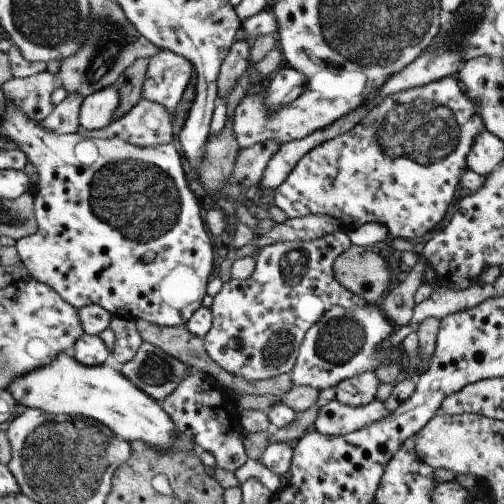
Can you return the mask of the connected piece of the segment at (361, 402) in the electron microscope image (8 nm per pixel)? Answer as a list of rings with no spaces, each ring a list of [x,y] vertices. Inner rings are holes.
[[[374,371],[343,380],[335,387],[335,399],[351,407],[361,407],[371,403],[376,396],[380,381]]]

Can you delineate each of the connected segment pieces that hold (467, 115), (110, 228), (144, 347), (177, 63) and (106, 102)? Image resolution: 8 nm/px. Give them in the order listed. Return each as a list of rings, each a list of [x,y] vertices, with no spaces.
[[[456,75],[445,76],[443,79],[423,84],[422,86],[407,88],[394,95],[383,98],[378,105],[367,112],[366,120],[360,121],[348,132],[338,135],[333,139],[321,142],[310,152],[307,152],[296,163],[292,172],[286,177],[286,180],[275,188],[275,205],[285,212],[288,219],[294,217],[303,217],[306,215],[328,215],[338,219],[346,233],[364,226],[366,223],[376,223],[384,225],[390,238],[403,238],[405,240],[414,240],[422,238],[426,232],[433,231],[446,216],[448,206],[454,200],[456,188],[459,186],[461,176],[467,168],[467,154],[470,152],[475,138],[486,129],[485,124],[478,112],[477,104],[467,95],[464,85]]]
[[[10,99],[5,100],[5,113],[1,117],[1,136],[9,141],[12,147],[21,150],[38,173],[38,182],[32,187],[37,232],[18,239],[15,244],[20,260],[33,278],[51,286],[66,302],[77,309],[89,304],[99,304],[102,308],[109,310],[114,317],[129,321],[142,319],[161,327],[186,324],[192,313],[201,306],[204,295],[207,293],[208,278],[210,278],[210,272],[214,266],[214,254],[212,253],[212,242],[207,236],[207,228],[202,221],[198,199],[190,189],[181,154],[174,143],[141,147],[127,143],[120,137],[78,139],[75,133],[56,134],[56,132],[40,126],[38,121],[30,118]]]
[[[142,341],[134,358],[124,363],[120,372],[129,378],[140,390],[157,402],[163,402],[189,373],[189,365],[172,355],[168,355],[160,347]]]
[[[159,49],[150,59],[141,96],[163,104],[172,114],[190,84],[194,67],[175,52]]]
[[[114,85],[87,96],[81,102],[79,110],[79,123],[82,130],[106,128],[114,121],[113,117],[119,107],[120,99],[119,90]]]

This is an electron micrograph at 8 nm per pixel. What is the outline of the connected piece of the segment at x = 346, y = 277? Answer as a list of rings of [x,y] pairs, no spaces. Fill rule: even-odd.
[[[350,245],[333,264],[336,280],[368,304],[386,296],[390,282],[387,263],[367,247]]]

